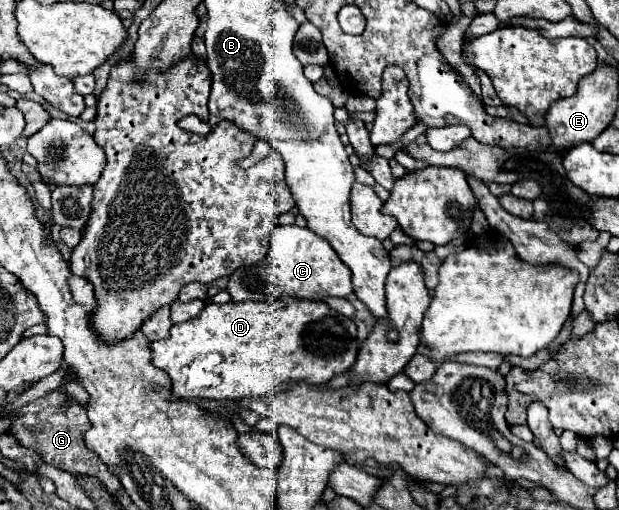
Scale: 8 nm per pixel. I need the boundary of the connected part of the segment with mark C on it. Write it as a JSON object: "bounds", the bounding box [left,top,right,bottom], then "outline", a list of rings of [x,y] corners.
{"bounds":[227,225,353,301],"outline":[[[277,225],[267,257],[255,265],[235,269],[235,273],[229,275],[227,291],[233,301],[273,301],[281,295],[325,301],[327,297],[347,297],[353,285],[349,267],[343,265],[325,239],[317,237],[307,227]]]}

